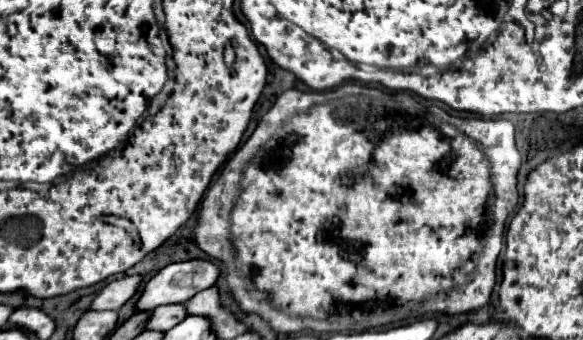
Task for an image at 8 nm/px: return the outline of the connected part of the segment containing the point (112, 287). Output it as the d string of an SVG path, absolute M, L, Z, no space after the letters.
M126 276L110 282L90 304L88 310L118 310L126 300L130 300L140 284L140 276Z

